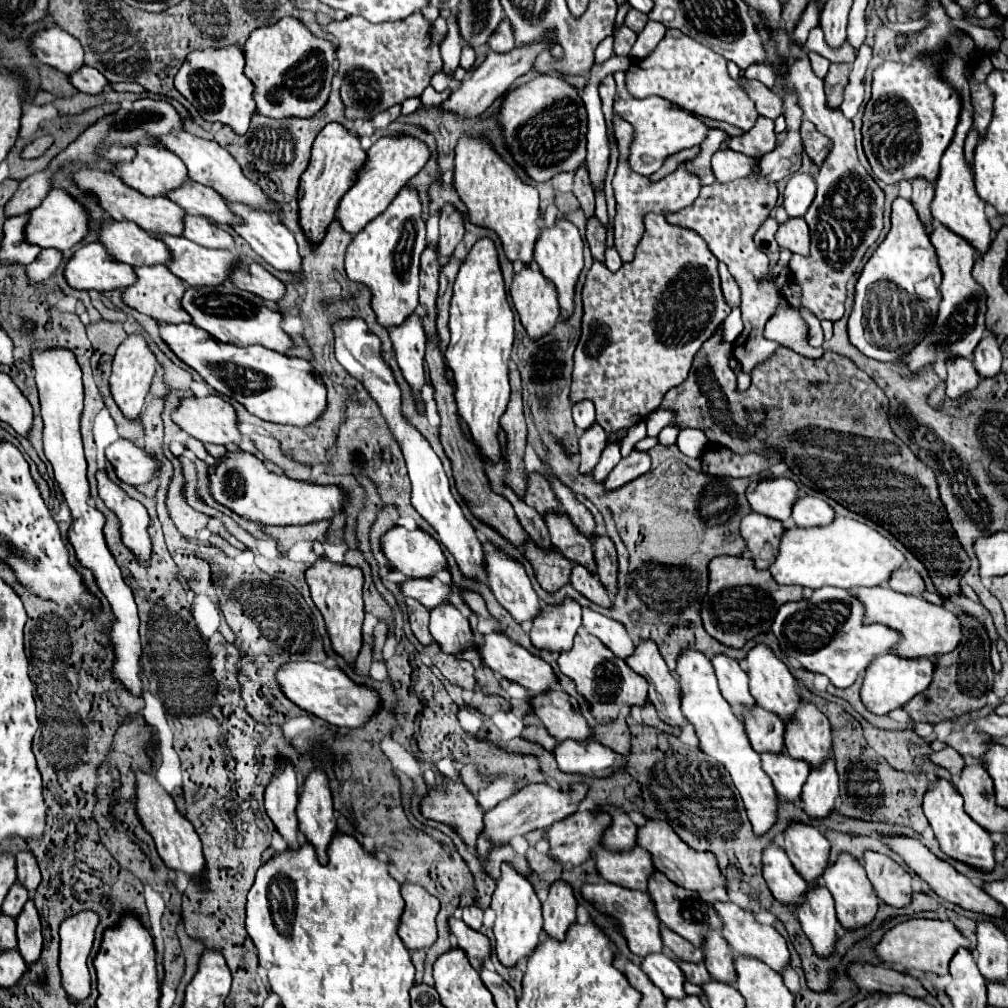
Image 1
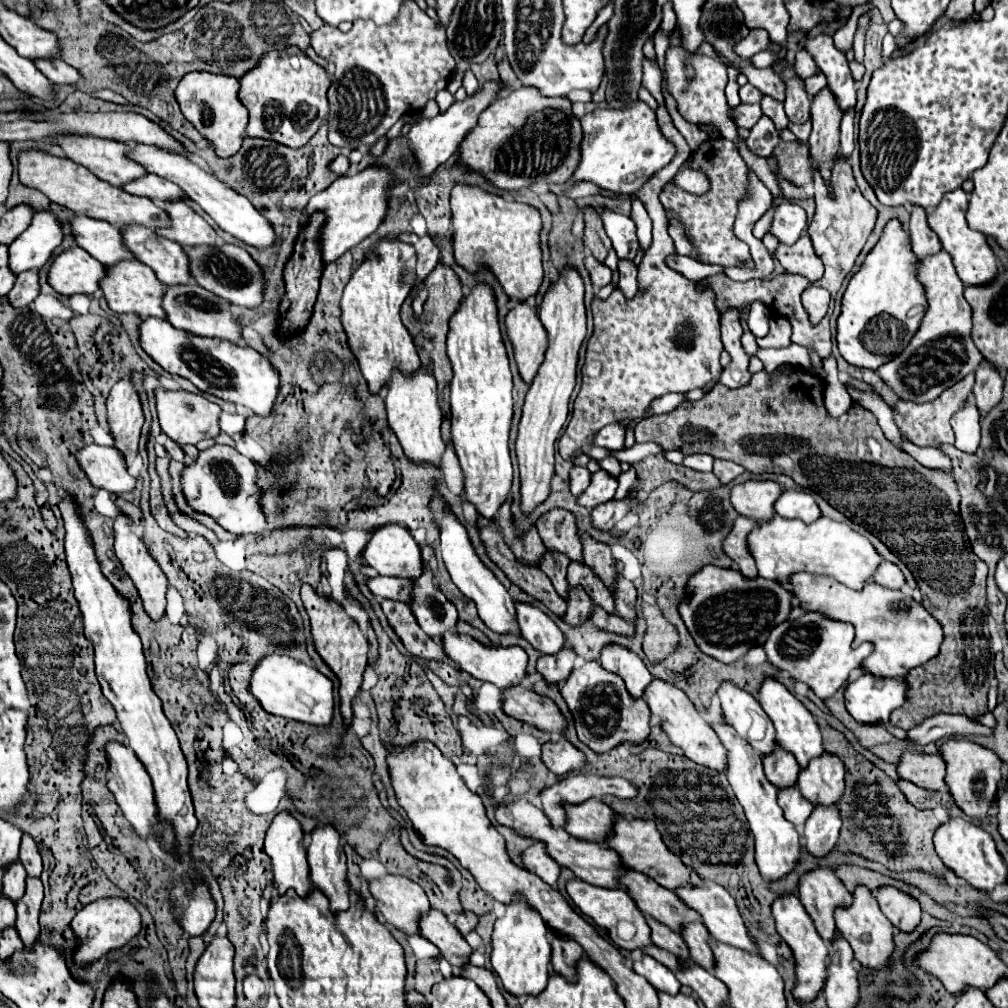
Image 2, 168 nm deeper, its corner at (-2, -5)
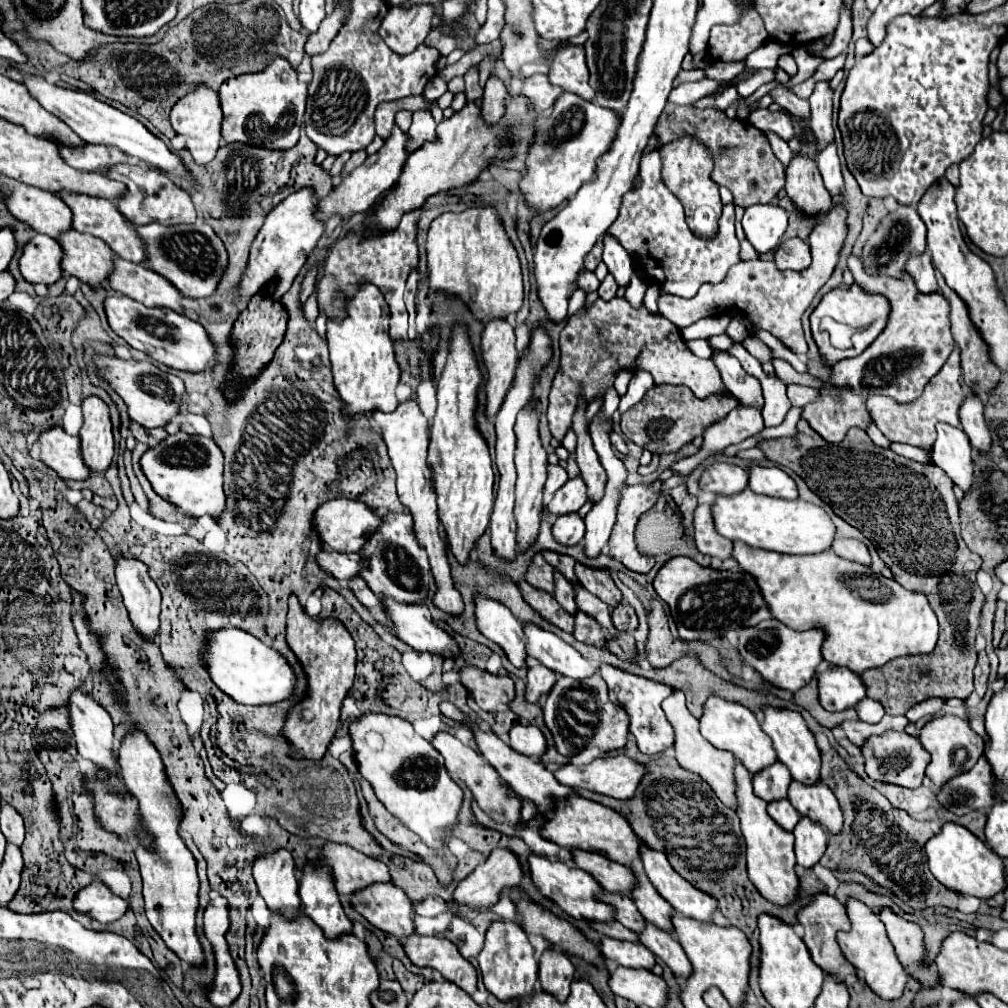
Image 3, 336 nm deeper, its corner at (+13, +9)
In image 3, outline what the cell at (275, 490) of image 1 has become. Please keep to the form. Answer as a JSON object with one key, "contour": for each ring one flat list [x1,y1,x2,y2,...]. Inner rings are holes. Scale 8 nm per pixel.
{"contour":[[177,432,167,436,157,446,149,448,141,460,141,470,147,476,151,488,173,506,181,508,189,516,213,516,223,512,225,494,223,494,223,456,213,438,191,436]]}

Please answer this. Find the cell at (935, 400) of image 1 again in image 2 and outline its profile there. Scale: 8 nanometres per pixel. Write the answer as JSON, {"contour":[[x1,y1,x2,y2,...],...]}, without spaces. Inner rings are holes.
{"contour":[[970,372,964,380,956,382,952,388,944,390,936,400,916,404,916,402,898,402,894,410,894,420,900,428,900,432,912,440,916,446,938,446,938,444,952,444,952,426,950,426,950,416,962,406,962,402,970,396,970,390,974,386,974,374]]}

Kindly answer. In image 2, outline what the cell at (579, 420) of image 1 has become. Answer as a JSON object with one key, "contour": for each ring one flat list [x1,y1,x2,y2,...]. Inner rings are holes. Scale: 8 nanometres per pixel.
{"contour":[[606,426,592,438,594,446,604,446,608,450,622,450,624,448,624,426]]}

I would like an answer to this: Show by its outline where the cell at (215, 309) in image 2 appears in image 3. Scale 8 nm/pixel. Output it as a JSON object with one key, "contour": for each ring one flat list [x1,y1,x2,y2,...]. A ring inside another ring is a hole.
{"contour":[[123,258,113,260,113,272,109,274,109,286,145,306,163,306,181,312,181,292,153,270,145,270,141,264,127,262]]}

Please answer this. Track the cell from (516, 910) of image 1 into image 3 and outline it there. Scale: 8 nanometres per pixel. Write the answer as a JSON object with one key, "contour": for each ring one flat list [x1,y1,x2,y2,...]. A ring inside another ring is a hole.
{"contour":[[493,922,485,934,485,946,479,954,479,970,485,988,501,1002,513,998,525,998,533,994,537,982,537,960,535,950,529,944,525,930,515,922]]}

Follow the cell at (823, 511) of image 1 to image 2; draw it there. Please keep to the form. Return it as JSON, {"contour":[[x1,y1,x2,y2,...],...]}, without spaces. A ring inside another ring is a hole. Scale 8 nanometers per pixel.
{"contour":[[784,490,784,494,776,502,776,512,782,518,798,518,804,524,810,524,822,516,814,498,798,490]]}

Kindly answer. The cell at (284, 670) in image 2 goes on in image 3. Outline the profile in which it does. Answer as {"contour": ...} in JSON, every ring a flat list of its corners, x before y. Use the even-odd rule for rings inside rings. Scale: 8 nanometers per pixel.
{"contour":[[233,626,209,634,201,652,201,664,209,672,213,684,239,704,275,704,289,698,295,688,295,674,287,660,255,636]]}

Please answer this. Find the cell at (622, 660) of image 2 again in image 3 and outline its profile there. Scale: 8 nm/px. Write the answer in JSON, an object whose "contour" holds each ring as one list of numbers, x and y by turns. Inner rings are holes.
{"contour":[[601,664,599,674,609,686,609,700,613,704,619,704,623,710,627,710,629,732,635,736,637,748,643,754,659,754,659,752,665,752,667,748,671,748,673,746,673,726,665,718,665,712,661,710,661,702,669,694,673,694,673,688,659,684,659,682,653,682,653,680,647,680,647,678,641,678,641,676,627,674,627,672,613,668,609,664]]}

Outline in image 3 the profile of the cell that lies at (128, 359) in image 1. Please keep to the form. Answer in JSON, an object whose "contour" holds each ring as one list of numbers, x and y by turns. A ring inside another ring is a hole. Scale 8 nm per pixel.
{"contour":[[89,396,83,400,83,426,79,430,81,438,81,460,89,466,91,472,105,474,113,460,113,432,109,422,107,404]]}

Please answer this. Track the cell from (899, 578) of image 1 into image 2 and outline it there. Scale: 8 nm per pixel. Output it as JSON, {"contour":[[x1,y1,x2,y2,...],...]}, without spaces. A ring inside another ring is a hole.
{"contour":[[882,562,878,566,878,570,876,570,874,580,876,580,876,584,892,588,892,590,900,590,900,588,906,586,904,574,902,574,902,570,894,562]]}

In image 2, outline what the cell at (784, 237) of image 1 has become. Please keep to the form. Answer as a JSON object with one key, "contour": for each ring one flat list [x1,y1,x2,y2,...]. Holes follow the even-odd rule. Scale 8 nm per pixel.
{"contour":[[808,234,800,236,800,240,796,240,796,244,778,244,774,256,780,260,780,264,784,266,786,272,802,274,812,282,820,280,820,276,824,274,822,260,816,256]]}

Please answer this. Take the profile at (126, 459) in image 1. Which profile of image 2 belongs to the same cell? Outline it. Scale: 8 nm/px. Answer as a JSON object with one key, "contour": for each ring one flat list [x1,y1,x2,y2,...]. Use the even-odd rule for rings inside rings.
{"contour":[[90,444,84,446,76,458,96,488,104,488,114,494,132,492,136,488,136,478,130,476,128,466,116,448]]}

